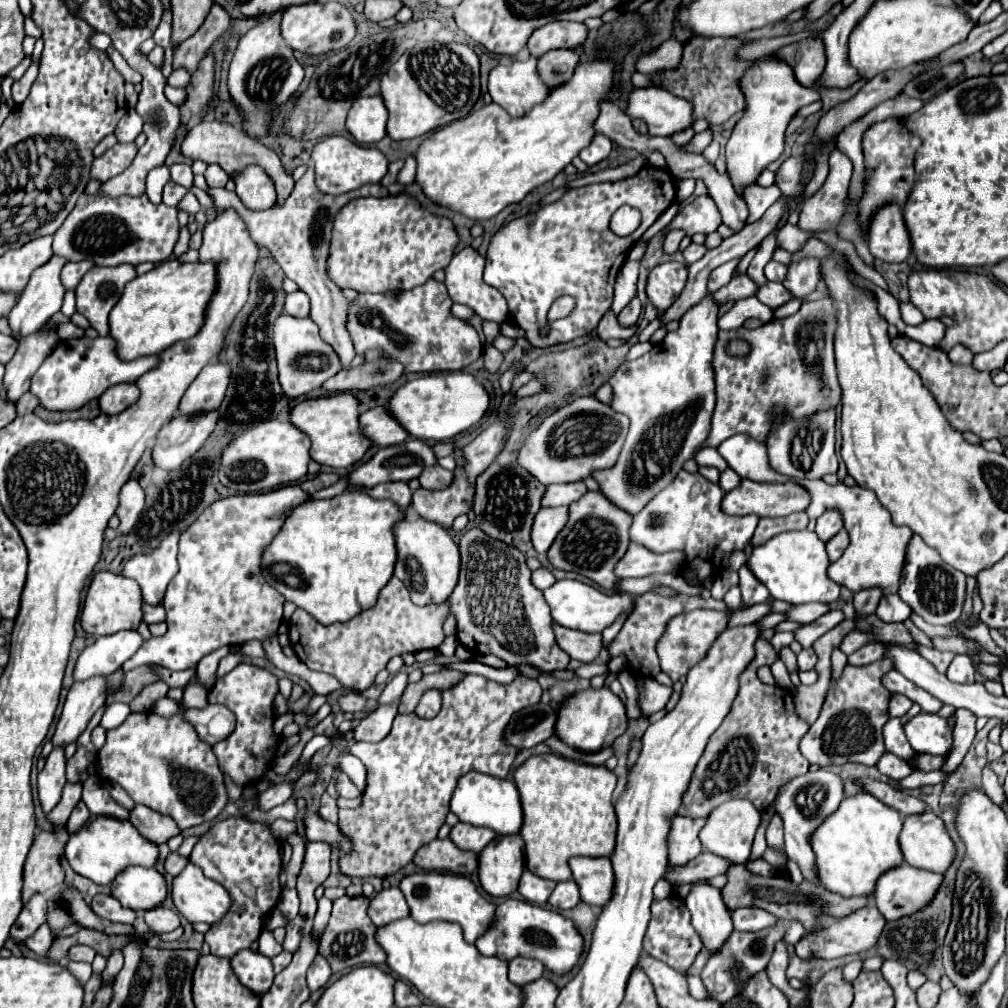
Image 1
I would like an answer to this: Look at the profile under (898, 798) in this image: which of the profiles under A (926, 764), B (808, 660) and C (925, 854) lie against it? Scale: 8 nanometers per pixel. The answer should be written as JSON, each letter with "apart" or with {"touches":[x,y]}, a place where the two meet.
{"A":"apart","B":"apart","C":{"touches":[916,815]}}

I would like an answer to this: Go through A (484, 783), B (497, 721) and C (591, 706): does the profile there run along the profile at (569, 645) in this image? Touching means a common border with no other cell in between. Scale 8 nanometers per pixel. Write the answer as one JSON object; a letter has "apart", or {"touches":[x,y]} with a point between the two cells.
{"A":"apart","B":"apart","C":"apart"}

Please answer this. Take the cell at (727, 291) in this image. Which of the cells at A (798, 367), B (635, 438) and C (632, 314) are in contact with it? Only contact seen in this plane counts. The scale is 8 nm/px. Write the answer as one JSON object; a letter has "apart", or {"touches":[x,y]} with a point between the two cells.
{"A":"apart","B":{"touches":[713,300]},"C":"apart"}

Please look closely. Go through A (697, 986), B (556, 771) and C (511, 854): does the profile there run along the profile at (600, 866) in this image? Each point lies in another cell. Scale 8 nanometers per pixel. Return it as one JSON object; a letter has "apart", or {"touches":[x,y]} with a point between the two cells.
{"A":"apart","B":{"touches":[583,855]},"C":"apart"}

